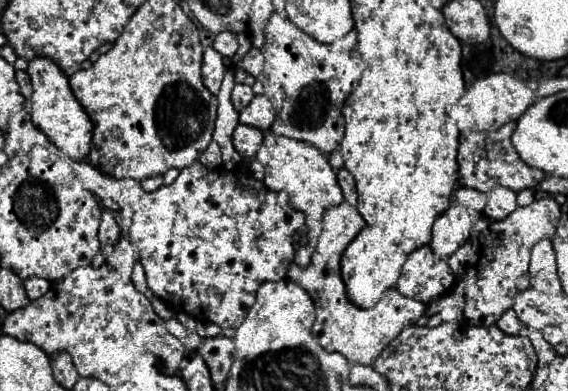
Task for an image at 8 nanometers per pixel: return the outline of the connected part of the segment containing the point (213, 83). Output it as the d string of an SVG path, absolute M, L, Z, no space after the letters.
M207 48L203 52L203 84L211 94L217 94L225 78L225 62L219 52Z

